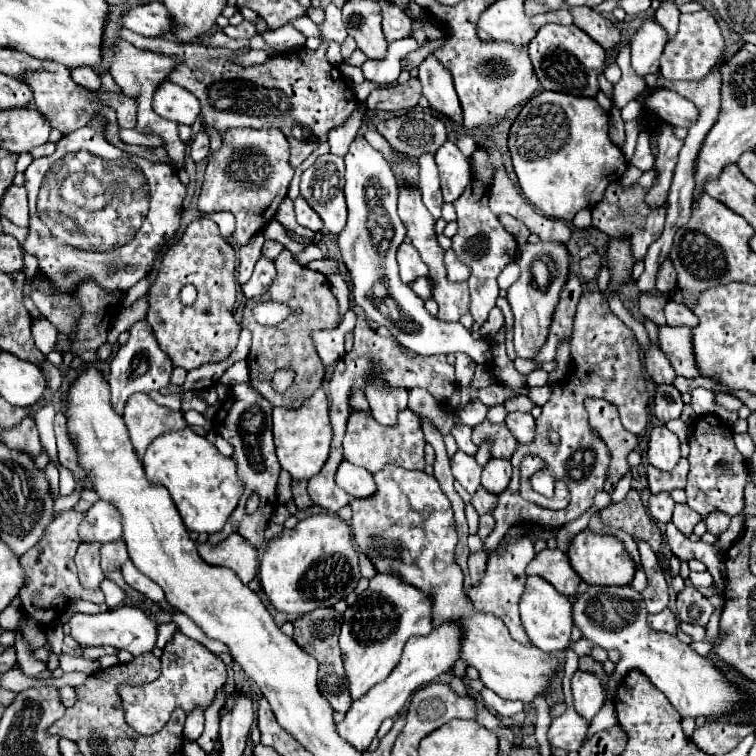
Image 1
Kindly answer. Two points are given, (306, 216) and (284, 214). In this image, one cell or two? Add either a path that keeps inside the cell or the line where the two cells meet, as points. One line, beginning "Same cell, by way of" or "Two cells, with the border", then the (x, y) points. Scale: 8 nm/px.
Two cells, with the border (293, 200), (296, 221), (301, 226), (304, 226), (305, 228), (308, 228), (309, 230), (312, 230), (315, 233)

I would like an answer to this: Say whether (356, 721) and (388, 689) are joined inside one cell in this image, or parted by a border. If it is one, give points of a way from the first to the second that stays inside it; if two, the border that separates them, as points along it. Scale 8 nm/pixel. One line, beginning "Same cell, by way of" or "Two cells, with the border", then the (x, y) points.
Same cell, by way of (373, 712)

